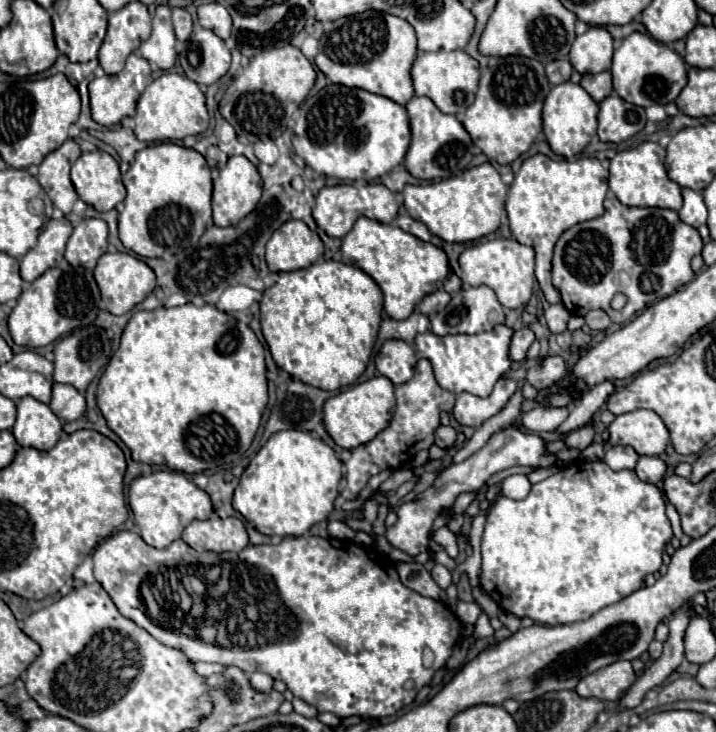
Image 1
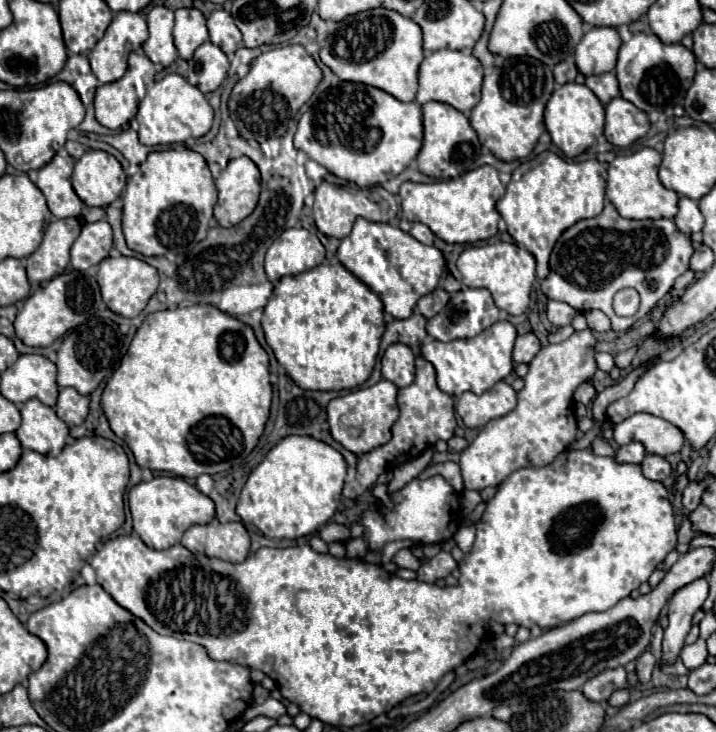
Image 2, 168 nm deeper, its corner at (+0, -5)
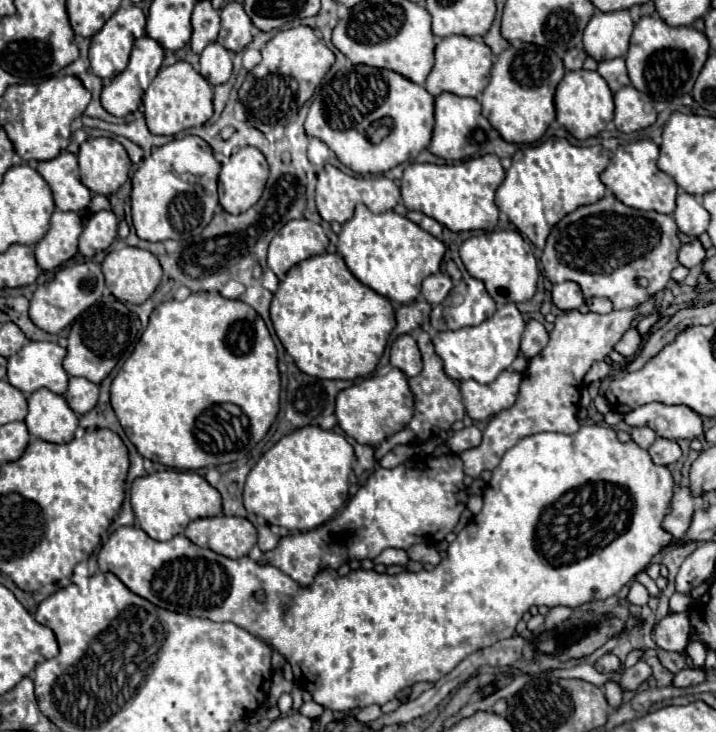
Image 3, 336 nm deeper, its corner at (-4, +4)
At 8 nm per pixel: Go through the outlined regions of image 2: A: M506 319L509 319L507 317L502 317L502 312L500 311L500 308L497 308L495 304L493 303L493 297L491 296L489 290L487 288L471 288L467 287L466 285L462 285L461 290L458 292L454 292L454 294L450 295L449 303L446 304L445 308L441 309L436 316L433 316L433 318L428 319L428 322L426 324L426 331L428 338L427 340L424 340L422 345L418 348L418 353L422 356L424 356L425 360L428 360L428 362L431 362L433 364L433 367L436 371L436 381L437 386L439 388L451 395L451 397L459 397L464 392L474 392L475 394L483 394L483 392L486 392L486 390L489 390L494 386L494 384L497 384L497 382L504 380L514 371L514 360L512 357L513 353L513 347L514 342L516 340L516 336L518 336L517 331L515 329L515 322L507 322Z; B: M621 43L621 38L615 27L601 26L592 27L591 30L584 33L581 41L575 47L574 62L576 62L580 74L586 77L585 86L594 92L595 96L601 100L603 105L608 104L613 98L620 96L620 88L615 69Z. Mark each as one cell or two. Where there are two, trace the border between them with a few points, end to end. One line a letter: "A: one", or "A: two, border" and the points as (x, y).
A: two, border (501, 318), (473, 337), (451, 339), (449, 341), (428, 338)
B: two, border (614, 70), (599, 73), (585, 76)

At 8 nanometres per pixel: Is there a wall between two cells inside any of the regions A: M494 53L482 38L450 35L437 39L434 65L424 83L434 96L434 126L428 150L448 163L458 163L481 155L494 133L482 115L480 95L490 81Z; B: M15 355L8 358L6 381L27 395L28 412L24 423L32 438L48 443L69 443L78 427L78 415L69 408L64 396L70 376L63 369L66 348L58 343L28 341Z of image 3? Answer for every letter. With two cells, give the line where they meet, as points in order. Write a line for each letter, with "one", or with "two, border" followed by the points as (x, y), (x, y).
A: two, border (434, 96), (448, 91), (460, 96), (473, 96), (478, 99)
B: two, border (27, 395), (38, 388), (44, 387), (63, 396)

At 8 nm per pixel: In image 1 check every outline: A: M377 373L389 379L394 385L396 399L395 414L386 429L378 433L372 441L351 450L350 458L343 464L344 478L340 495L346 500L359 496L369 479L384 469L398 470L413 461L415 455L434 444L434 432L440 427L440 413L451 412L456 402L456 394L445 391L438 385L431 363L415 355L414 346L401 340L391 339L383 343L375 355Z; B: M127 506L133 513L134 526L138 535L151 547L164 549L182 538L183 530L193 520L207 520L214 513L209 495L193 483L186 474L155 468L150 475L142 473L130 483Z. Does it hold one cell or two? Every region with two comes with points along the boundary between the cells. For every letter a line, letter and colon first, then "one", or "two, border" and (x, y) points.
A: two, border (418, 358), (410, 379), (394, 386)
B: one

